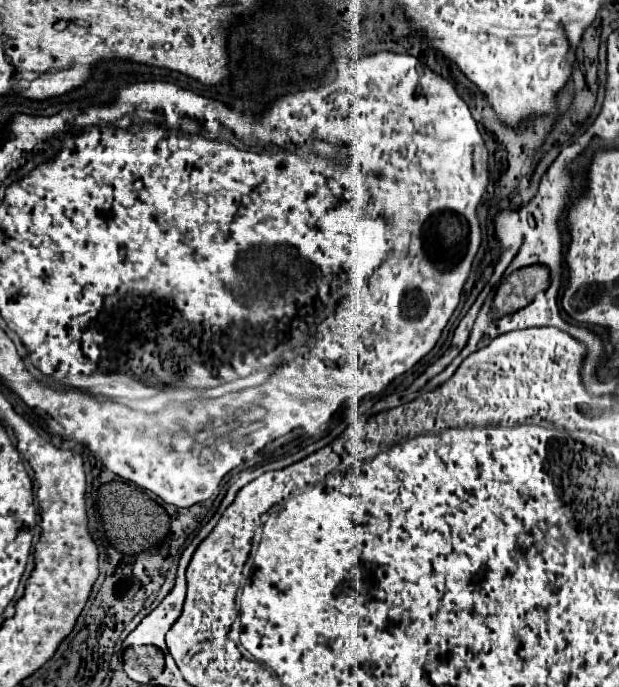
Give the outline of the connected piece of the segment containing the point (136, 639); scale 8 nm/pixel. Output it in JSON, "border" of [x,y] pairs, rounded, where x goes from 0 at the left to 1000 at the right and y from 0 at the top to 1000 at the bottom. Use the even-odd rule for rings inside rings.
{"border":[[[299,818],[289,821],[283,836],[283,853],[279,859],[260,873],[260,879],[237,894],[228,908],[205,926],[205,940],[228,940],[244,937],[260,946],[270,946],[267,940],[267,920],[276,914],[283,900],[292,894],[292,882],[299,873]]]}

